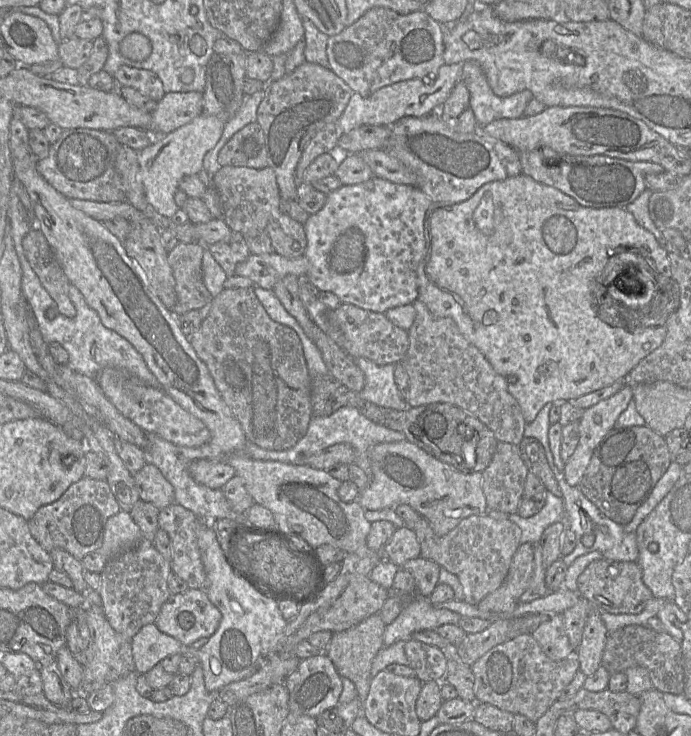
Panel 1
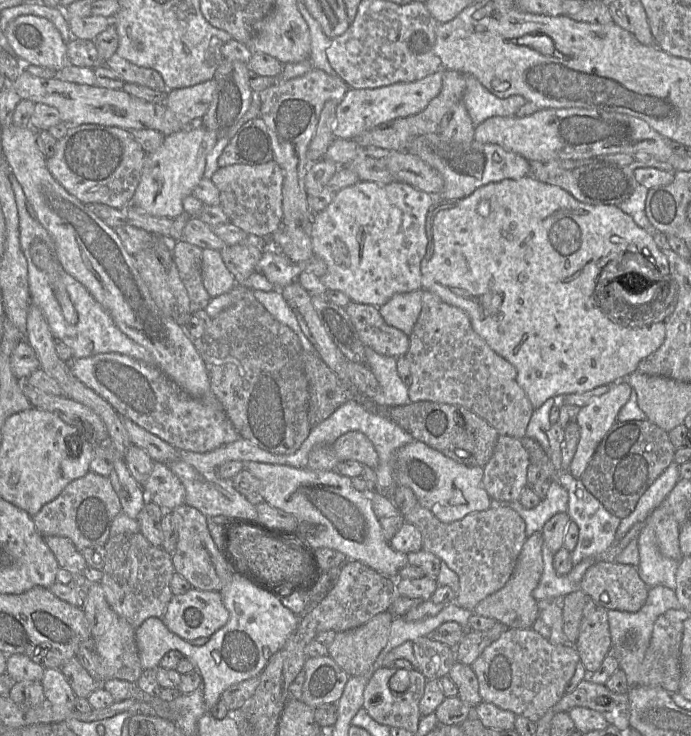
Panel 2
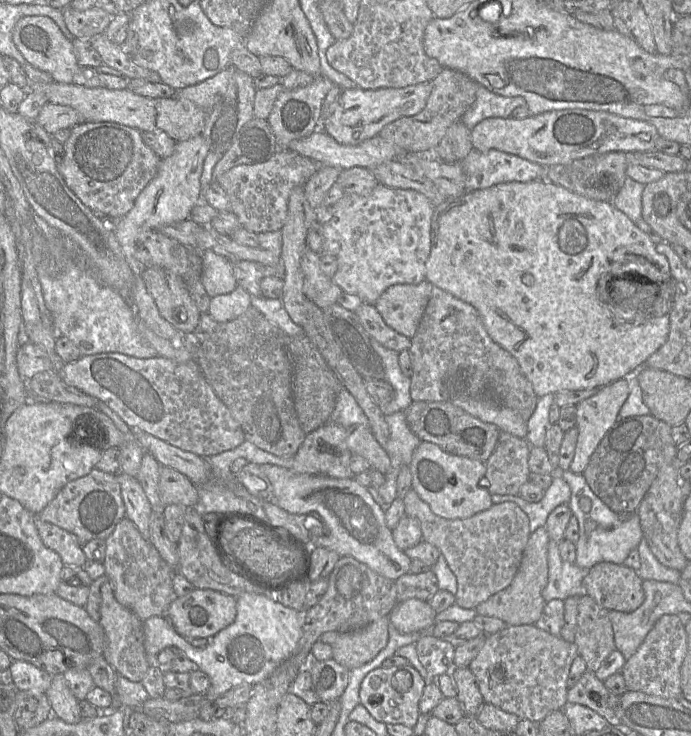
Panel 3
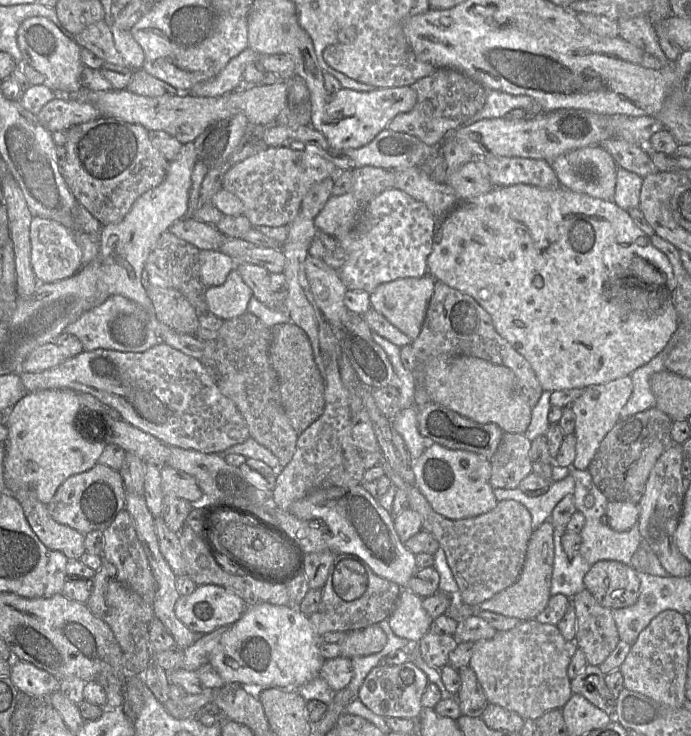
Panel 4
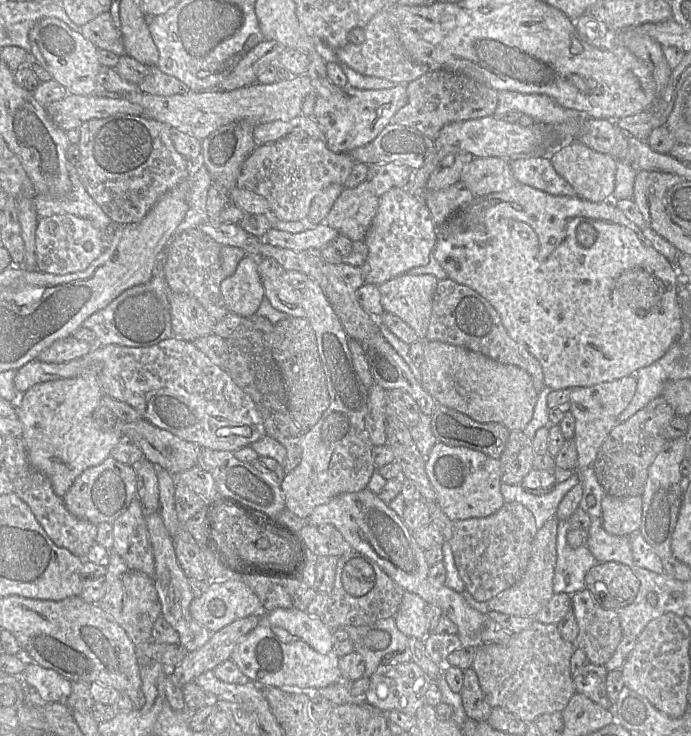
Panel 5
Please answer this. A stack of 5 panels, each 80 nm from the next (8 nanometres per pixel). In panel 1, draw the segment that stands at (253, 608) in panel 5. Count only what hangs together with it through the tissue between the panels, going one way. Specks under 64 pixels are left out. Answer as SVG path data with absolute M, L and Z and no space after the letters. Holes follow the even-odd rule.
M188 588L185 592L171 594L161 607L154 624L163 633L191 646L200 638L210 638L222 619L218 608L209 600L205 590Z

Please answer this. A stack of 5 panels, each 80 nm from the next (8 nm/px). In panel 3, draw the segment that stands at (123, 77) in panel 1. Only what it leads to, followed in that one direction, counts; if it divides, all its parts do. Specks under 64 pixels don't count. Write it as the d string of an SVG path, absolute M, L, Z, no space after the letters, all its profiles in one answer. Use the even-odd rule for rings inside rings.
M105 32L93 36L89 41L101 56L103 64L122 72L130 79L144 79L152 83L162 82L157 72L135 64L123 51L122 46L111 42Z

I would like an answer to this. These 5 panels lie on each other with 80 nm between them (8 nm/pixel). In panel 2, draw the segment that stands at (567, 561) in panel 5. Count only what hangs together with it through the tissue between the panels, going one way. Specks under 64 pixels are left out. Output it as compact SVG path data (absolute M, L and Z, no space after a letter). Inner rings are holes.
M545 545L542 548L543 573L538 586L533 591L536 601L544 599L563 599L566 595L580 589L580 584L571 581L567 575L558 575L553 566L554 553Z

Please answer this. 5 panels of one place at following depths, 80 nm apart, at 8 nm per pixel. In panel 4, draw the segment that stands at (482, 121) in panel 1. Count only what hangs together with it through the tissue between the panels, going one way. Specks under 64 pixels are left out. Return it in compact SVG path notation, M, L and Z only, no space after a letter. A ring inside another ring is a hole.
M487 90L486 102L483 108L465 124L471 124L483 119L502 118L514 109L523 109L526 113L531 114L543 113L536 101L530 96Z

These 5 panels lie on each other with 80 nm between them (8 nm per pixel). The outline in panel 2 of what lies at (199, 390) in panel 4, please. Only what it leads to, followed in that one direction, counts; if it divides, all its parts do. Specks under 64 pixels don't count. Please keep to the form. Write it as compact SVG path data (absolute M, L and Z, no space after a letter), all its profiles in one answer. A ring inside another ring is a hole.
M102 353L68 362L71 373L125 417L178 450L204 453L224 444L227 415L183 391L156 366L119 353Z

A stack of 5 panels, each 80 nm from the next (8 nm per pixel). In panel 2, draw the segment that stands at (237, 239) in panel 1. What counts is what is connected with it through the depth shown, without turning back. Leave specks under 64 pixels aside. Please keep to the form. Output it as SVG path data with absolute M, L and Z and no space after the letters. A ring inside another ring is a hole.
M249 235L245 241L227 245L219 252L226 268L235 278L236 284L243 286L247 278L257 272L257 265L263 251L263 237Z

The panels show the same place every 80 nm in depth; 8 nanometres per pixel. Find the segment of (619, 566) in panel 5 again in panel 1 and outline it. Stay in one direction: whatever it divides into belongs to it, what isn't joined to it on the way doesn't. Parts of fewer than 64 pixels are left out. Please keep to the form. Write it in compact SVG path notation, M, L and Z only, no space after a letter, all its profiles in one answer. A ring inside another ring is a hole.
M599 559L591 562L577 579L578 594L598 612L639 614L654 596L644 584L638 562Z

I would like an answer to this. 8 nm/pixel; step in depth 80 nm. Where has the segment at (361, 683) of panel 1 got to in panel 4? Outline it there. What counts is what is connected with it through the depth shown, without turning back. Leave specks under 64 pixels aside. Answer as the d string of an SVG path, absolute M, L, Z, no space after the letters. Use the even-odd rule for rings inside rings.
M378 624L348 632L340 643L340 657L353 659L378 653L384 649L387 640L387 635Z

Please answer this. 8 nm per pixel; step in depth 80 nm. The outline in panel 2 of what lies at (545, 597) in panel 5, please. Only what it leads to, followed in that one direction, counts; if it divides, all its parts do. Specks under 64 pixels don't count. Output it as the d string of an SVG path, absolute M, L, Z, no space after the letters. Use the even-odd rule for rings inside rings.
M542 531L536 532L526 539L508 582L499 591L481 601L475 607L474 615L495 619L509 628L532 628L540 613L538 601L533 597L533 591L538 586L543 573L543 545Z

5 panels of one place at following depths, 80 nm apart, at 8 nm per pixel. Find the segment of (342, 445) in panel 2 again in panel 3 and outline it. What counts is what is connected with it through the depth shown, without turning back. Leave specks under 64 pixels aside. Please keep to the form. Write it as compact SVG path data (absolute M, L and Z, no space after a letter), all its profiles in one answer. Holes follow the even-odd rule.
M354 425L348 428L346 443L353 456L365 458L373 469L383 475L389 472L390 459L369 426Z

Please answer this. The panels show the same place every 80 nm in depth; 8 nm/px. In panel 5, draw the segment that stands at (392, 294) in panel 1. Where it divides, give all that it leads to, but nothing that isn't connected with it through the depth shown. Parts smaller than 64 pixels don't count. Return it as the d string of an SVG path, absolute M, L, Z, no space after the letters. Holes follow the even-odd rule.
M394 188L385 193L380 197L377 214L364 239L368 247L368 257L361 267L364 283L379 286L407 274L413 268L427 265L437 239L438 226L420 196L411 194L405 188Z

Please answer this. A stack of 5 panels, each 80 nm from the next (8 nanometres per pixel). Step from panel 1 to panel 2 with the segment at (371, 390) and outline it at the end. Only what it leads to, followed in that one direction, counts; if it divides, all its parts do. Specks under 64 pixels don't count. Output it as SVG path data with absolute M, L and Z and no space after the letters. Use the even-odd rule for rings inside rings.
M366 347L366 366L376 377L380 392L372 399L381 406L396 407L411 403L408 386L401 380L397 371L397 358L378 354Z

